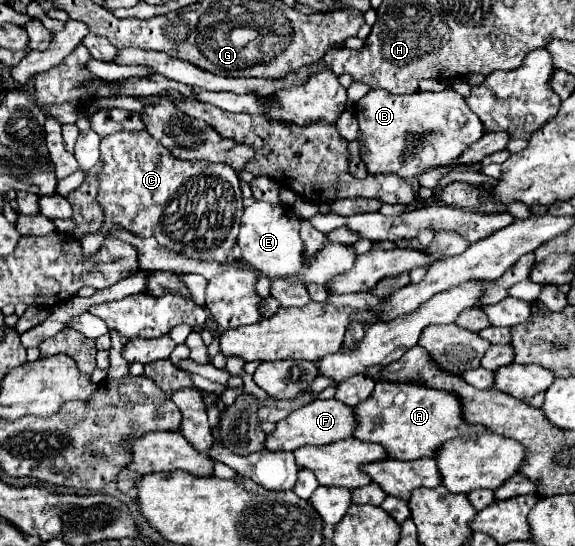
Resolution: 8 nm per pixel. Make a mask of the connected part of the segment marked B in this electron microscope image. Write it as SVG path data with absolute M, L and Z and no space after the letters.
M370 90L360 100L360 106L356 106L354 112L360 124L360 152L368 168L368 174L398 174L402 178L412 178L430 168L448 166L484 134L480 118L464 104L464 98L452 90L414 92L410 96L396 96L384 90Z

